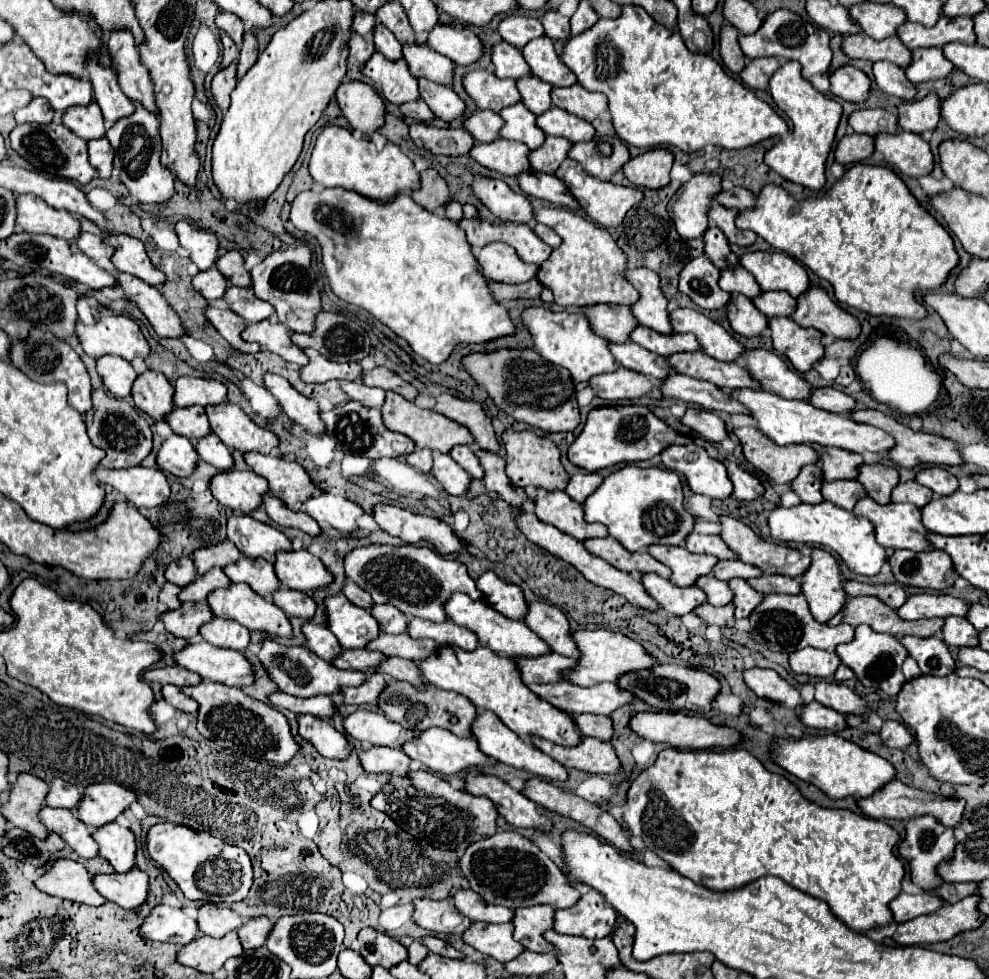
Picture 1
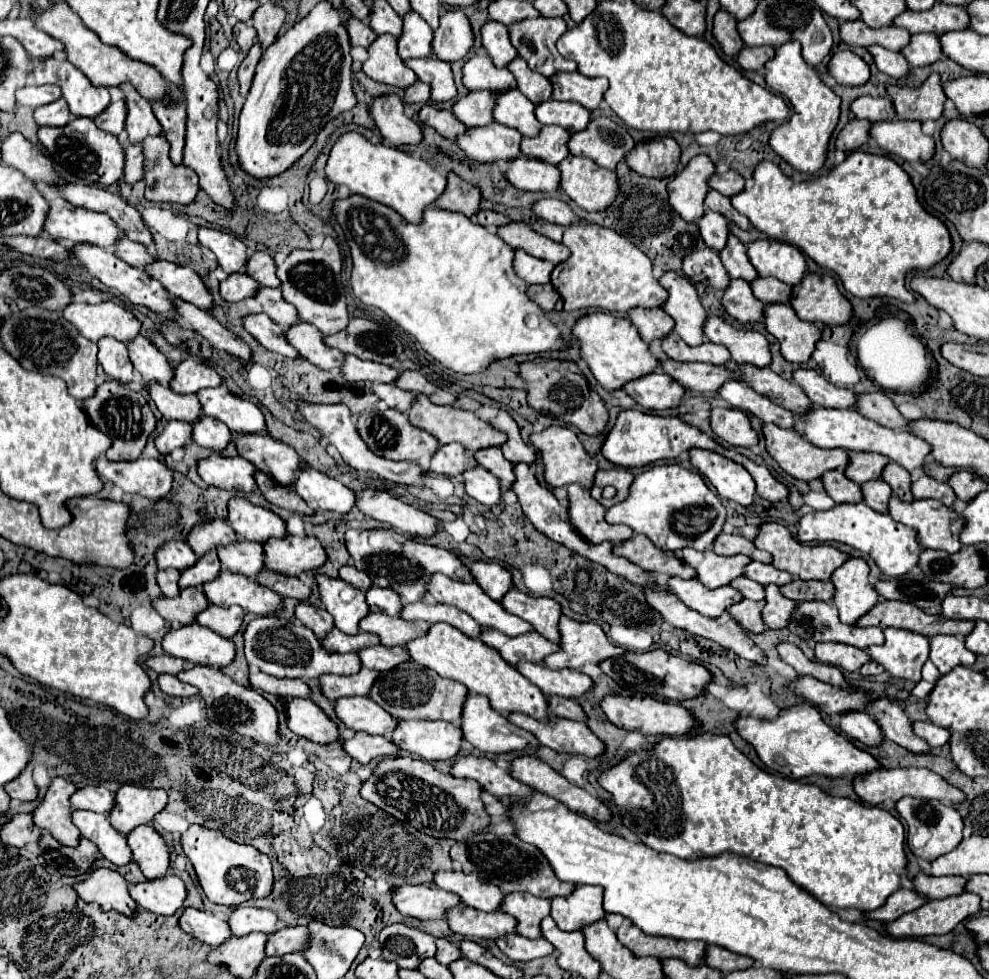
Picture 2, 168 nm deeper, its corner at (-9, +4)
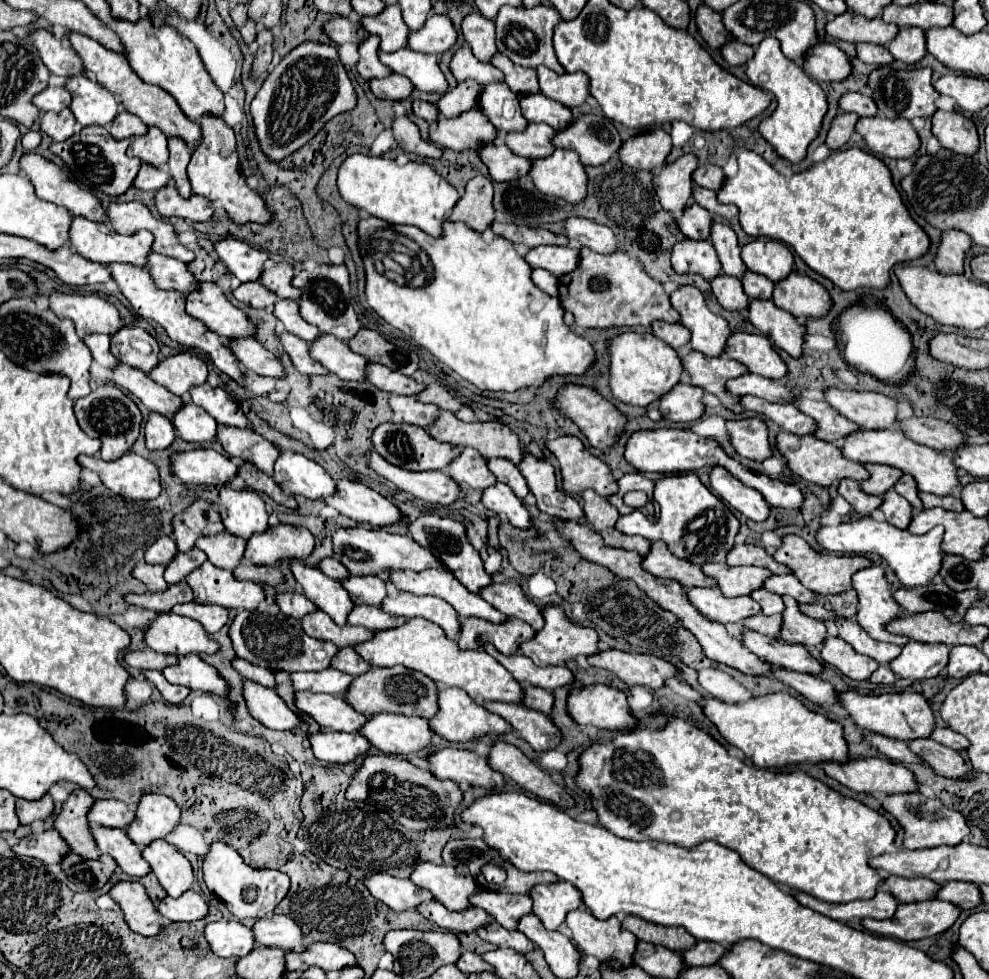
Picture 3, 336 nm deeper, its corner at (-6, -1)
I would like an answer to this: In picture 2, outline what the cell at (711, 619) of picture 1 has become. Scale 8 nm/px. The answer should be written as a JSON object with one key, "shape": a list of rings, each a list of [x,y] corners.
{"shape":[[[743,599],[741,603],[735,603],[733,607],[729,607],[729,615],[733,619],[737,619],[743,629],[747,629],[751,633],[763,633],[767,629],[761,619],[763,607],[765,607],[765,601]]]}

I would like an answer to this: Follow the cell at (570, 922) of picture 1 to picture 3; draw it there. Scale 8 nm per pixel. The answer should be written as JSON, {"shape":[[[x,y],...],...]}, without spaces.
{"shape":[[[570,882],[538,886],[530,892],[530,898],[534,902],[534,914],[548,930],[558,930],[568,912],[584,906],[582,894]]]}

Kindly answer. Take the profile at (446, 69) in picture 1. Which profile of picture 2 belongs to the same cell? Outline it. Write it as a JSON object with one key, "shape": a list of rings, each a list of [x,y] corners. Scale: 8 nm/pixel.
{"shape":[[[409,11],[403,17],[403,33],[397,37],[397,53],[401,59],[411,57],[427,57],[431,55],[433,31],[431,27],[417,15],[417,11]]]}

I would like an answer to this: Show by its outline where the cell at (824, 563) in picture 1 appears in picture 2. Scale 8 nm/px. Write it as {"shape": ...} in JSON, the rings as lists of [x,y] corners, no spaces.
{"shape":[[[847,559],[831,577],[833,585],[835,585],[835,597],[833,603],[839,609],[839,619],[845,625],[857,625],[857,619],[861,619],[871,607],[875,607],[879,603],[879,593],[875,591],[875,587],[869,583],[869,565],[865,559]]]}

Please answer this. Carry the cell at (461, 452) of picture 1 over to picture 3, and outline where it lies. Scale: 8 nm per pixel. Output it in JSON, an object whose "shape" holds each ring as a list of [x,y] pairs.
{"shape":[[[492,458],[492,460],[488,460],[488,470],[496,476],[498,482],[508,484],[518,498],[524,498],[528,494],[528,484],[526,484],[524,476],[518,472],[514,462],[510,462],[506,458]]]}

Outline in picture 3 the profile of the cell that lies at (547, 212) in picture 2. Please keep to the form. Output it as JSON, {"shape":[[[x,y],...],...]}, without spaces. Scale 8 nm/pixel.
{"shape":[[[570,216],[564,220],[564,230],[566,230],[568,238],[576,238],[582,246],[588,246],[594,252],[606,254],[606,252],[614,252],[618,248],[610,228],[594,224],[588,218]]]}

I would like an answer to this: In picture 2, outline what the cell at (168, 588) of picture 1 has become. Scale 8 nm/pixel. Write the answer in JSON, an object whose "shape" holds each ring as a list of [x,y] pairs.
{"shape":[[[165,569],[165,571],[157,571],[157,585],[161,587],[165,597],[173,597],[179,595],[179,571],[177,569]]]}

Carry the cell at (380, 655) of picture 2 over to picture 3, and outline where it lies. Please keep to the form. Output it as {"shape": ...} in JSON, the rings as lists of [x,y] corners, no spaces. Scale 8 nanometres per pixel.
{"shape":[[[342,648],[338,652],[338,660],[334,660],[334,668],[350,676],[360,676],[366,674],[372,666],[354,648]]]}

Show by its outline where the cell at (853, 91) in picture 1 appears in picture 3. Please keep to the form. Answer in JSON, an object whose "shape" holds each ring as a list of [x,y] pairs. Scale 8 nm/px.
{"shape":[[[820,42],[818,46],[814,46],[814,50],[806,54],[804,70],[816,82],[842,82],[852,74],[852,64],[836,44]]]}

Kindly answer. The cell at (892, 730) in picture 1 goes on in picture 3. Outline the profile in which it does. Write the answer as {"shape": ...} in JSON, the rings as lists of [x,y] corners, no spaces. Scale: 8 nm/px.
{"shape":[[[936,728],[936,730],[932,730],[930,738],[936,740],[936,742],[940,742],[942,746],[948,746],[952,750],[958,750],[958,752],[962,752],[966,748],[966,744],[968,744],[968,740],[962,734],[954,732],[950,728]]]}

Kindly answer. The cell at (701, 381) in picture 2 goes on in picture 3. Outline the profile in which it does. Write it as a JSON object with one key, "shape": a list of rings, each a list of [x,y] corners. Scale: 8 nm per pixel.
{"shape":[[[744,374],[744,376],[736,376],[732,380],[726,380],[726,390],[734,396],[752,394],[752,396],[764,398],[768,402],[790,402],[790,396],[798,394],[798,392],[786,388],[784,384],[778,384],[776,380],[762,378],[758,374]]]}

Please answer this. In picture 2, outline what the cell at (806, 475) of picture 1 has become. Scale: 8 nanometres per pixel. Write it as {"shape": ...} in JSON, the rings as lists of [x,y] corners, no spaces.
{"shape":[[[833,469],[827,471],[823,477],[823,485],[825,491],[837,501],[837,503],[861,503],[863,495],[861,495],[861,485],[851,483],[843,471]]]}

